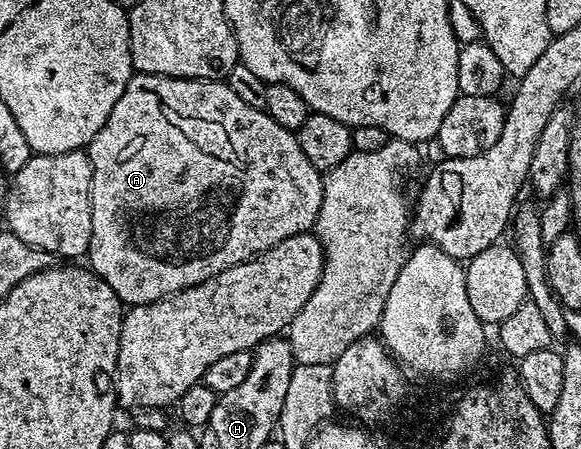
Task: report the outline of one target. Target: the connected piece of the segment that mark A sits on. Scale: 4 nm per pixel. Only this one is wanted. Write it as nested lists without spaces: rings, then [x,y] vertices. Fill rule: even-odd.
[[[134,74],[127,82],[123,94],[114,100],[107,122],[98,127],[95,138],[87,145],[87,151],[93,167],[93,181],[89,187],[91,242],[87,264],[129,306],[150,304],[165,296],[182,292],[185,288],[202,284],[207,278],[231,266],[242,264],[244,260],[251,260],[254,256],[271,250],[271,246],[283,242],[283,238],[310,231],[317,223],[319,206],[323,202],[325,182],[322,173],[311,166],[311,162],[307,162],[307,154],[303,154],[296,135],[279,126],[279,122],[275,122],[275,118],[271,118],[264,110],[247,106],[247,102],[237,97],[228,83],[220,80],[180,80],[174,76]]]

